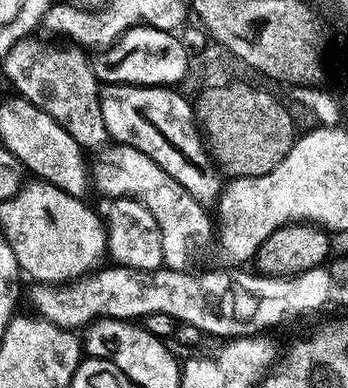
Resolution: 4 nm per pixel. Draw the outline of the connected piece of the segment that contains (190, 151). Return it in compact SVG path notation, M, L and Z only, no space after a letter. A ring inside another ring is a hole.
M139 84L107 85L103 101L108 135L117 145L132 145L141 151L170 174L171 178L180 182L199 203L210 206L221 196L226 180L225 177L220 177L220 172L216 169L217 161L210 155L202 139L194 104L176 91L180 90L173 90L171 87L141 88ZM155 116L166 116L166 124L170 128L178 122L176 134L172 136Z

